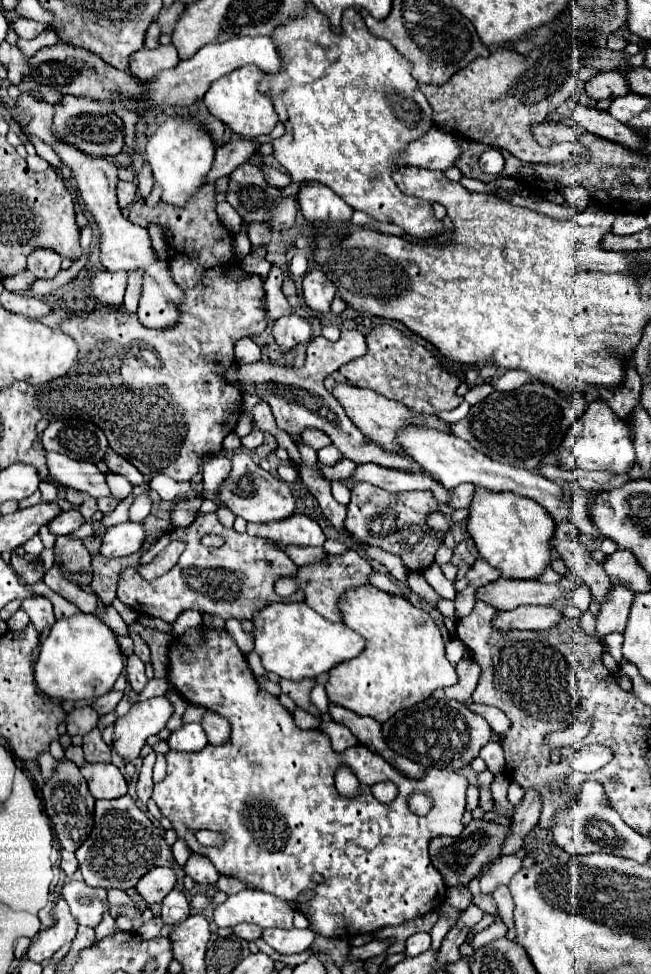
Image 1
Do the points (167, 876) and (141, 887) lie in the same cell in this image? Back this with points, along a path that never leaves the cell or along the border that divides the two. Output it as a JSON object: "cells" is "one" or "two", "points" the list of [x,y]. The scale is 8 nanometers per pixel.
{"cells":"one","points":[[154,876]]}

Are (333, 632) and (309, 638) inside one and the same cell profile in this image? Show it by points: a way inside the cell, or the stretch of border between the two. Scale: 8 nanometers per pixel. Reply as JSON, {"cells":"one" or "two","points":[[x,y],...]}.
{"cells":"one","points":[[320,634]]}

